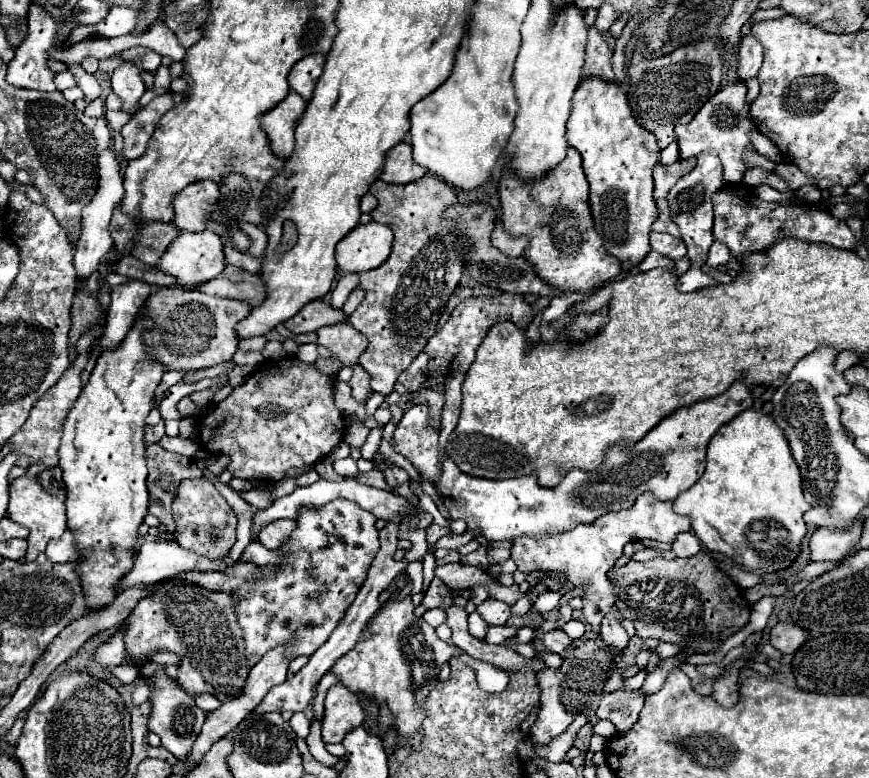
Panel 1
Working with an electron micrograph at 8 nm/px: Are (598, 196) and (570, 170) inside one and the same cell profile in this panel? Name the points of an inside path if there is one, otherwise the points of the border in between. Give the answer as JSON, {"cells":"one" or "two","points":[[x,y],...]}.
{"cells":"two","points":[[569,148],[573,148],[581,155],[582,168],[589,182],[589,207],[591,208],[593,223],[597,233],[603,239],[603,245],[606,250]]}

